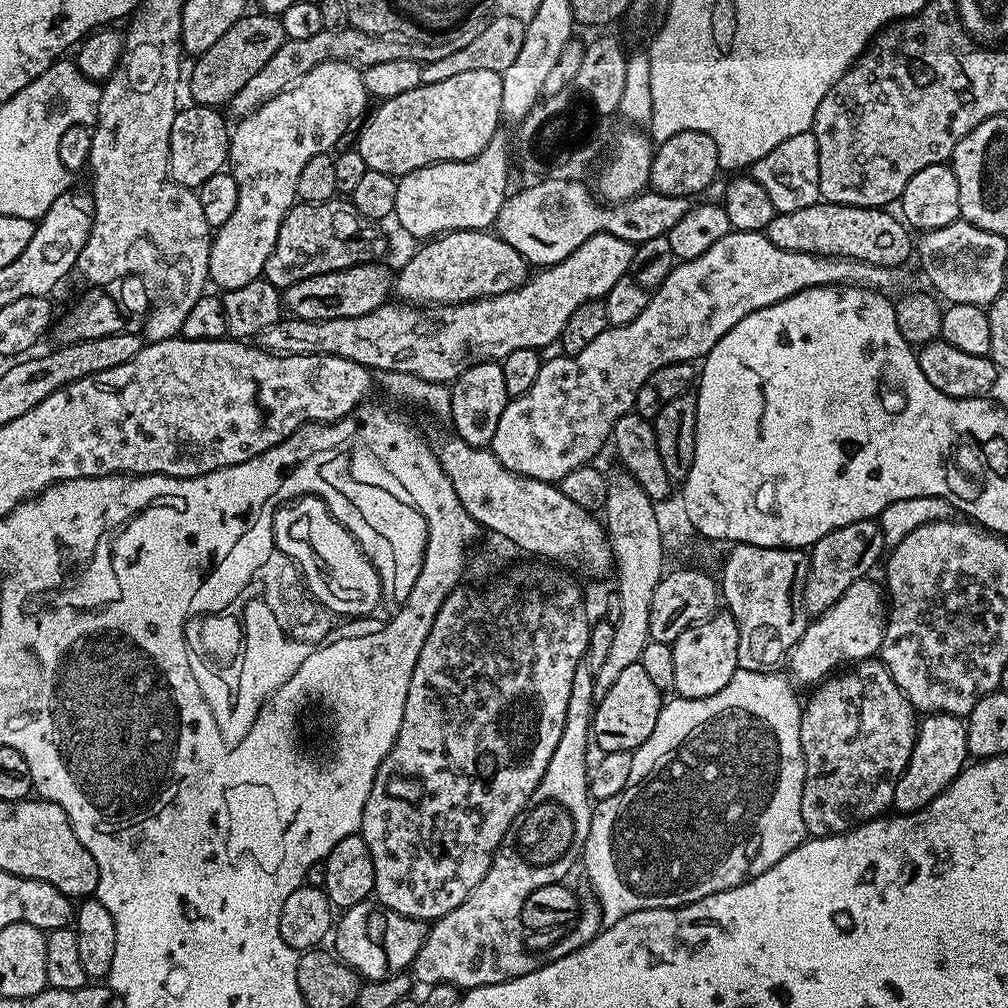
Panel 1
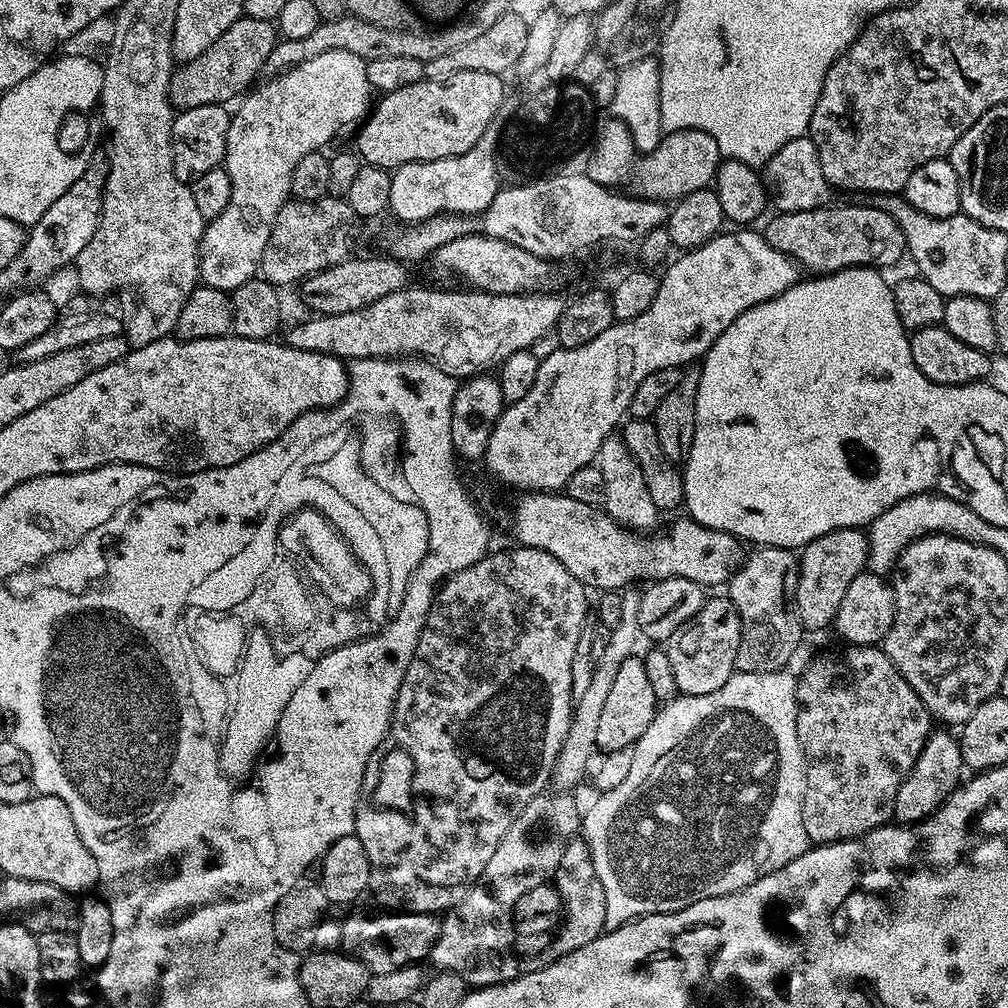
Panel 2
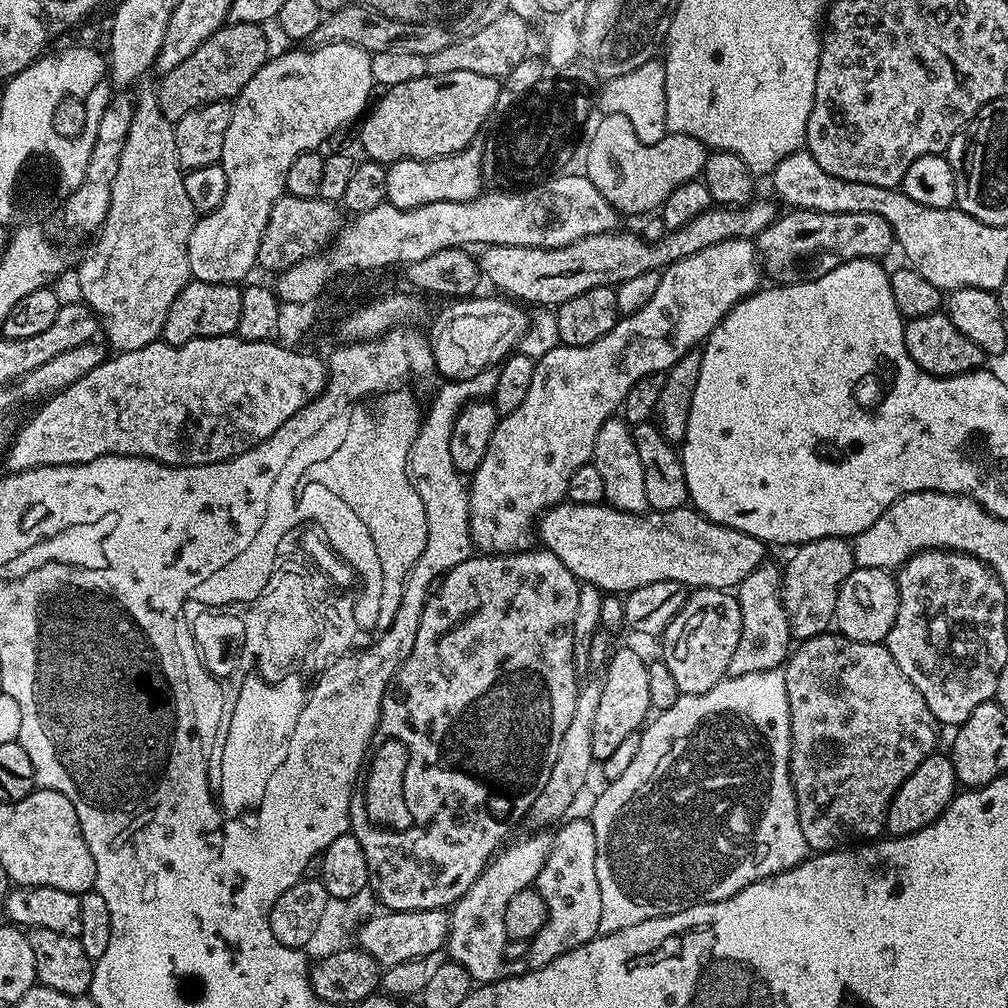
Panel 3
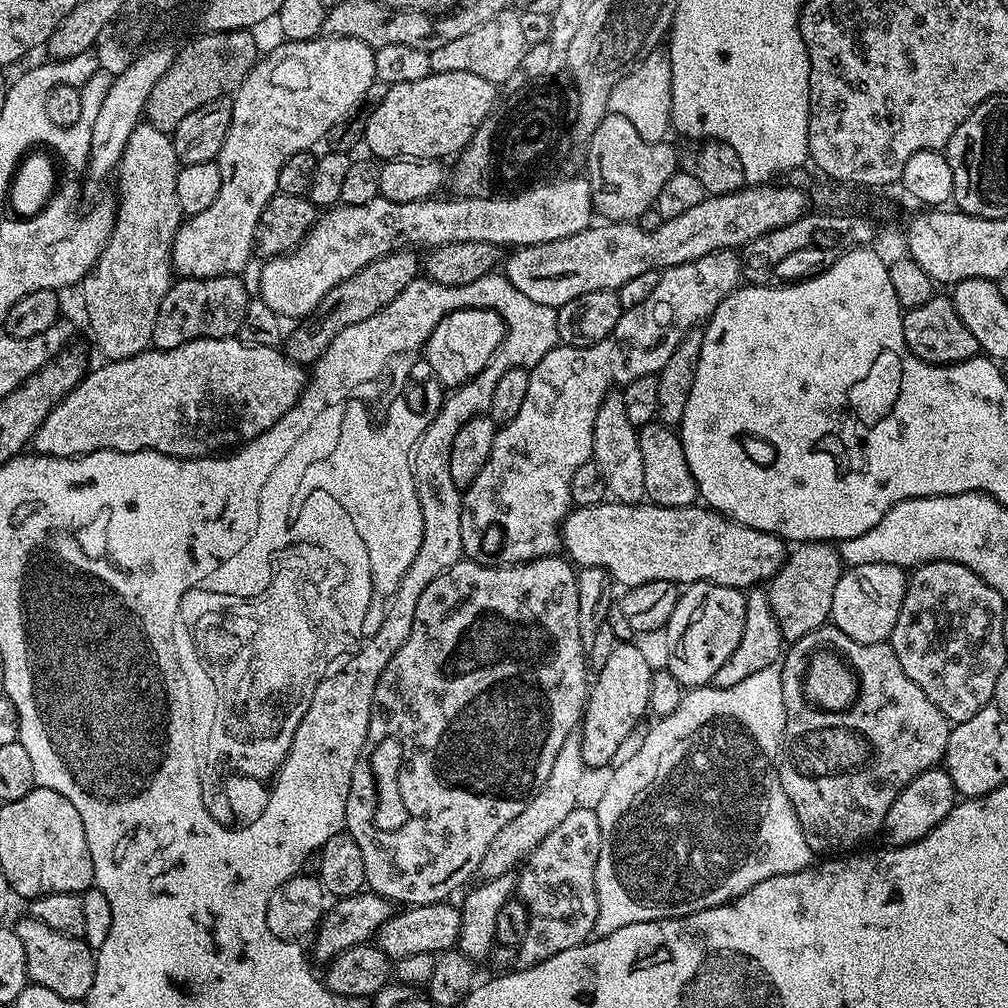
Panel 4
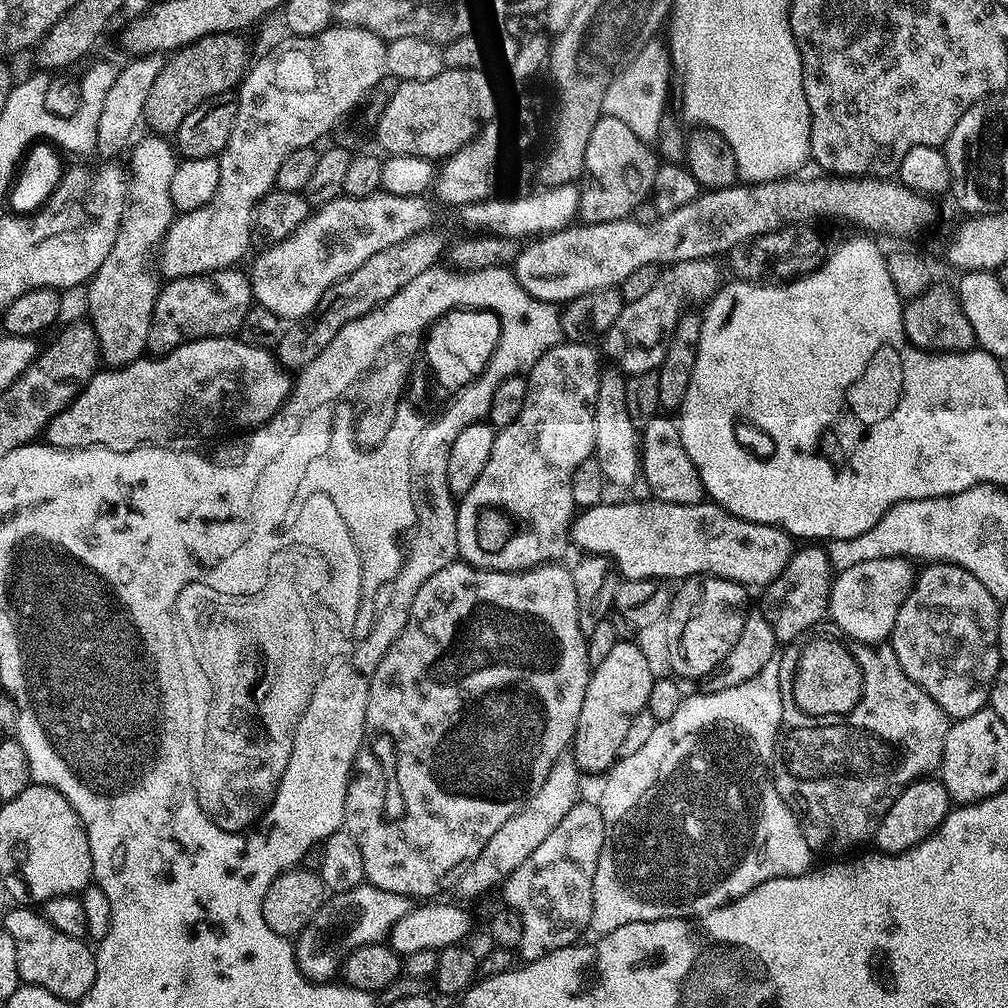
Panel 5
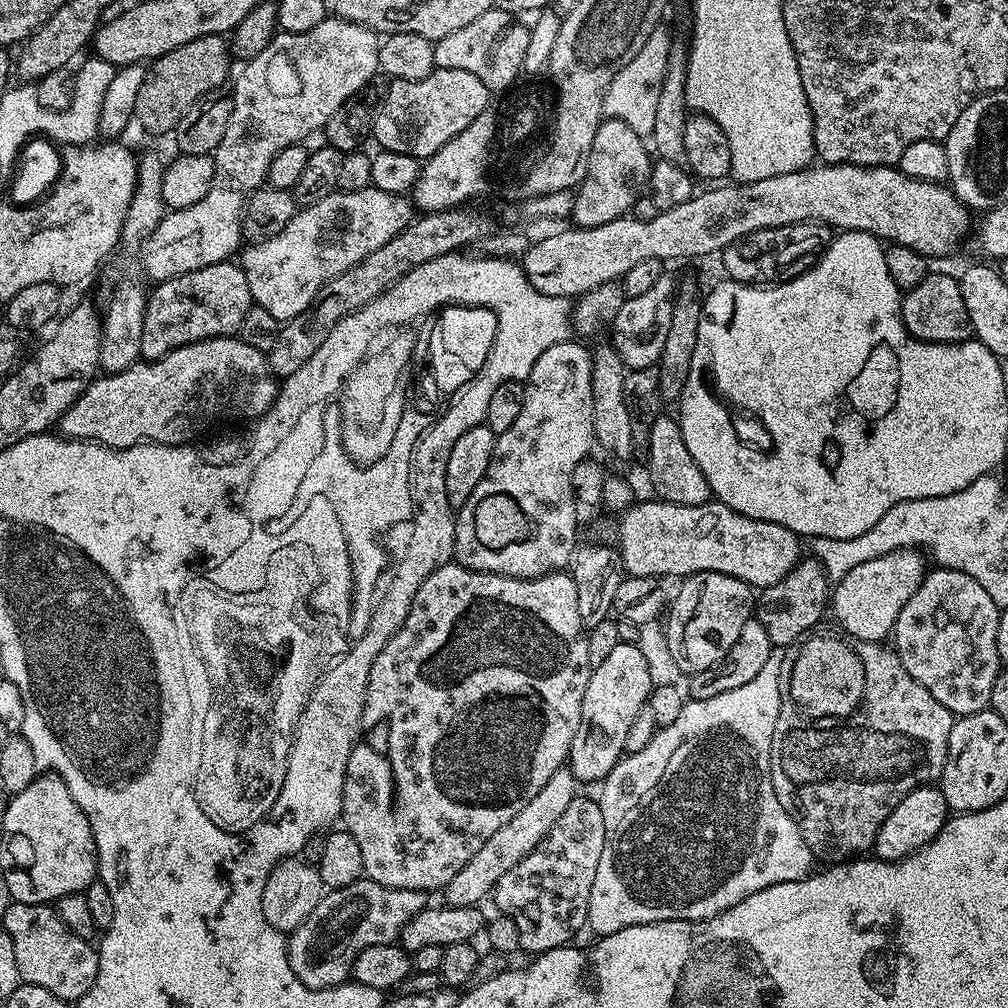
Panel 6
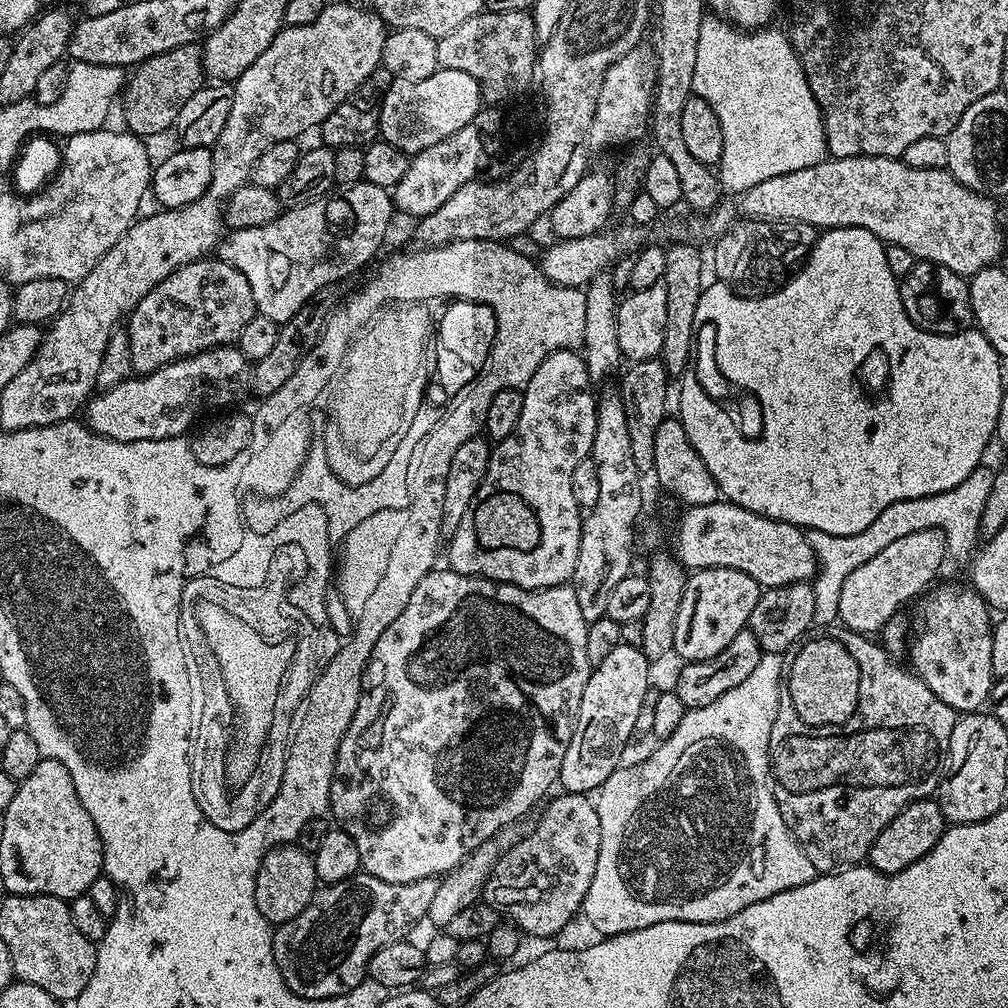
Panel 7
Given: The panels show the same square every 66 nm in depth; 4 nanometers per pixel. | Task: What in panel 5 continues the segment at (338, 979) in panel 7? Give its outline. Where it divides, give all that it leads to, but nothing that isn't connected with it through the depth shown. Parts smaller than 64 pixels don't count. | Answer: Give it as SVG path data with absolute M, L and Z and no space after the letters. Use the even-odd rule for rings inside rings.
M367 882L359 884L354 890L337 892L325 899L312 923L300 933L294 944L301 972L313 982L324 982L335 977L346 956L363 944L383 941L392 931L394 922L406 915L409 907L409 897L384 892Z

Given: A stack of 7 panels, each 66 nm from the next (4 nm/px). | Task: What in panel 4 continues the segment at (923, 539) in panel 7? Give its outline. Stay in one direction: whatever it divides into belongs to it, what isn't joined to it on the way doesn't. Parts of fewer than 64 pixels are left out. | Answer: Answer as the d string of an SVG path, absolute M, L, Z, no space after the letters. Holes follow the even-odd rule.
M853 564L841 571L838 586L834 586L831 623L854 642L882 644L891 637L902 598L908 589L905 569L889 564Z

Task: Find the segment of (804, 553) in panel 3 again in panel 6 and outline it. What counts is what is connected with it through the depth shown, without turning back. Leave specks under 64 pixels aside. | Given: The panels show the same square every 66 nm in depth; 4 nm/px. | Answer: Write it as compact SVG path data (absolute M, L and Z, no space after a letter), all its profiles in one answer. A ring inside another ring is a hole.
M804 558L792 567L786 578L759 593L754 616L762 622L762 626L766 626L773 646L791 646L801 636L811 633L823 621L820 619L824 616L824 608L826 612L829 604L830 581L824 573L824 567L815 558Z

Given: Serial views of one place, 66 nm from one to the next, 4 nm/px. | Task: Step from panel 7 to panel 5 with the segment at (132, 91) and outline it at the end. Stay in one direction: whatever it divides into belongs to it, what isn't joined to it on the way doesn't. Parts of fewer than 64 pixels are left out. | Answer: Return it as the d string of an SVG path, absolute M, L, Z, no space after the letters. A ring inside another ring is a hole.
M219 32L198 38L185 48L178 48L165 59L158 78L154 78L154 86L150 86L150 94L146 94L143 123L149 124L151 131L156 134L175 133L178 126L182 126L182 118L190 114L202 102L214 98L223 92L232 92L243 80L245 72L250 67L248 60L248 44L243 35L234 32Z

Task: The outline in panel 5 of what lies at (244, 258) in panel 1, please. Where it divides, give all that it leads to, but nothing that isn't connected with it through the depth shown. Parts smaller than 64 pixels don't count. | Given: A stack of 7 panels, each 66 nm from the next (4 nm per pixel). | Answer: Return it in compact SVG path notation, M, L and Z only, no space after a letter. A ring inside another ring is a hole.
M330 26L316 36L289 35L287 39L278 41L257 64L255 61L240 81L236 96L234 130L230 130L230 138L218 157L218 190L214 198L206 202L206 206L181 212L173 219L170 230L164 236L162 253L158 258L165 277L205 276L207 272L217 272L239 265L239 260L247 254L248 247L252 244L258 202L276 188L278 166L282 166L286 154L313 147L317 143L315 140L322 139L328 131L331 133L337 127L335 124L380 79L385 79L385 41L364 28Z

